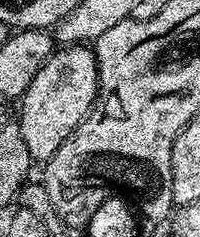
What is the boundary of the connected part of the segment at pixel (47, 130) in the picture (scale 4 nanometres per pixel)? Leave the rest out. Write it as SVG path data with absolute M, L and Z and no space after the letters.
M84 44L58 48L39 67L39 75L31 79L31 87L19 99L19 124L27 151L34 162L44 163L63 147L66 139L84 121L97 100L97 55Z

